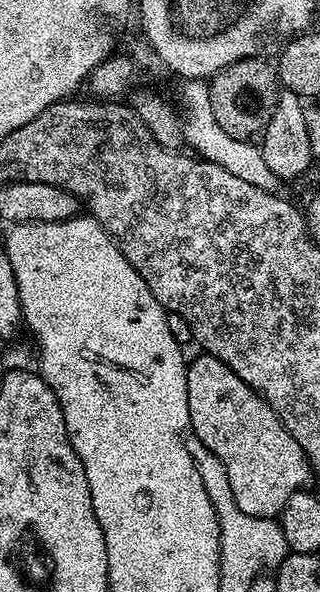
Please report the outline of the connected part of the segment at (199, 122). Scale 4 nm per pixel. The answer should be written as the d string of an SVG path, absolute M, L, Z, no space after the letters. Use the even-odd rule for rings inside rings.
M188 80L182 86L184 88L181 119L186 147L202 159L213 162L217 166L229 170L229 174L249 182L249 186L257 186L257 190L278 193L281 180L265 164L260 145L233 138L229 134L225 134L225 130L221 130L221 126L217 126L217 118L213 118L213 106L209 102L207 84L201 80Z

